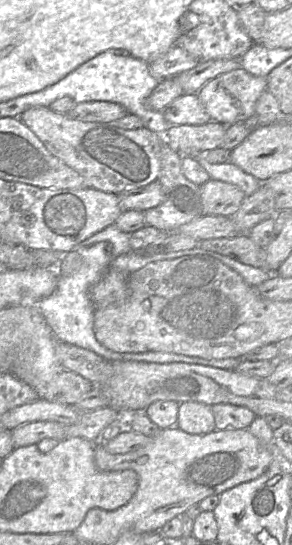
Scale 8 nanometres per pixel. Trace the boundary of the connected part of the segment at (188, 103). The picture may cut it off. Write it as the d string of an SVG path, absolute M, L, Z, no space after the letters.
M197 93L177 97L162 112L170 125L202 125L211 121Z

